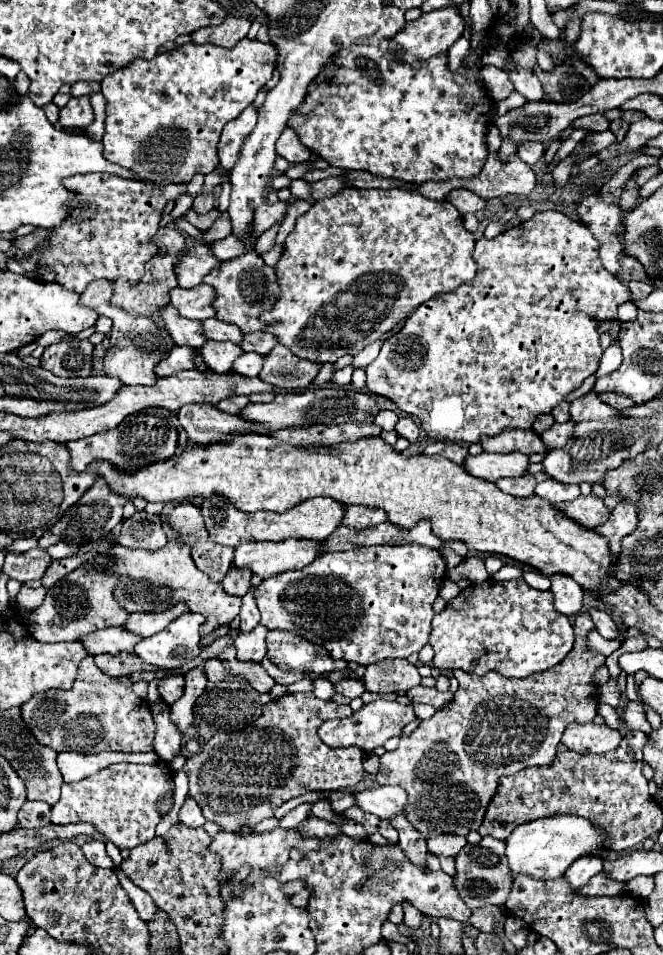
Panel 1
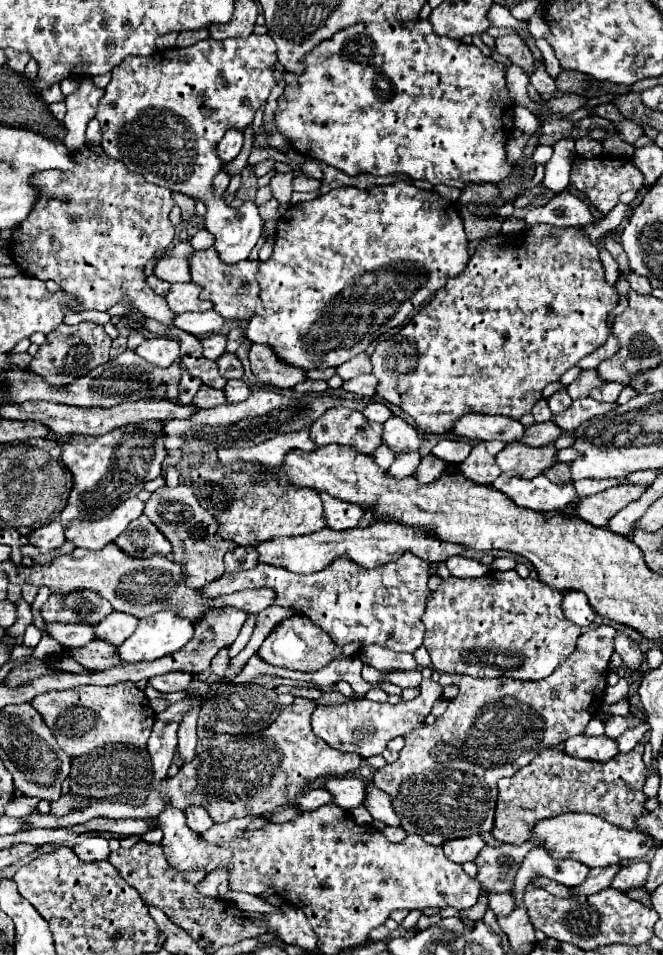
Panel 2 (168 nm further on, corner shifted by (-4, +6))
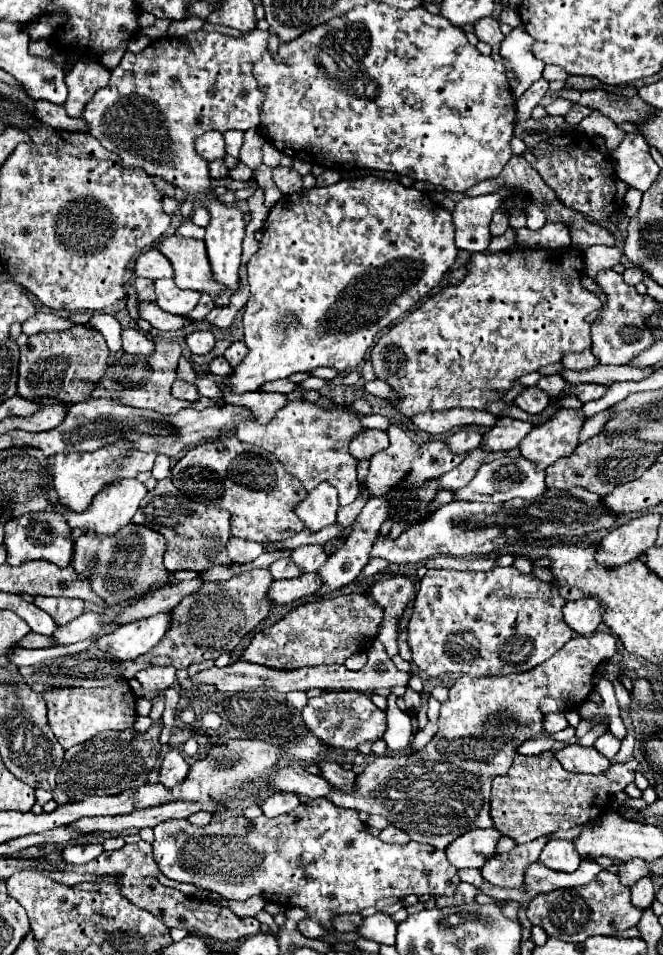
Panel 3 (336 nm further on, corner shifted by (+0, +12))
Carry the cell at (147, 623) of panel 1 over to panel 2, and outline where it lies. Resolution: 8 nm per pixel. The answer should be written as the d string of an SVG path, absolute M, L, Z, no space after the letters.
M112 612L112 616L106 616L104 622L96 624L96 634L100 640L108 640L112 644L122 644L132 632L136 630L140 618L124 612Z

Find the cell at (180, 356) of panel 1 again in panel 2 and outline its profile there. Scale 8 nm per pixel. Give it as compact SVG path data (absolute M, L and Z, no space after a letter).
M152 338L140 344L136 354L158 368L168 368L180 360L180 342L174 338Z

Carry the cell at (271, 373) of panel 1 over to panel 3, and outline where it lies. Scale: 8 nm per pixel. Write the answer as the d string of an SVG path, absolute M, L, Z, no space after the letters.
M232 342L230 348L224 352L224 358L230 362L230 366L238 366L246 354L248 354L248 346L244 342Z

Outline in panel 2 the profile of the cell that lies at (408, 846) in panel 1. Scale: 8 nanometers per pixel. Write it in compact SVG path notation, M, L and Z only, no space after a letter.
M368 782L368 806L366 808L374 816L374 820L384 822L386 826L400 826L400 818L394 812L390 796L382 792L380 788L372 786L372 782Z

